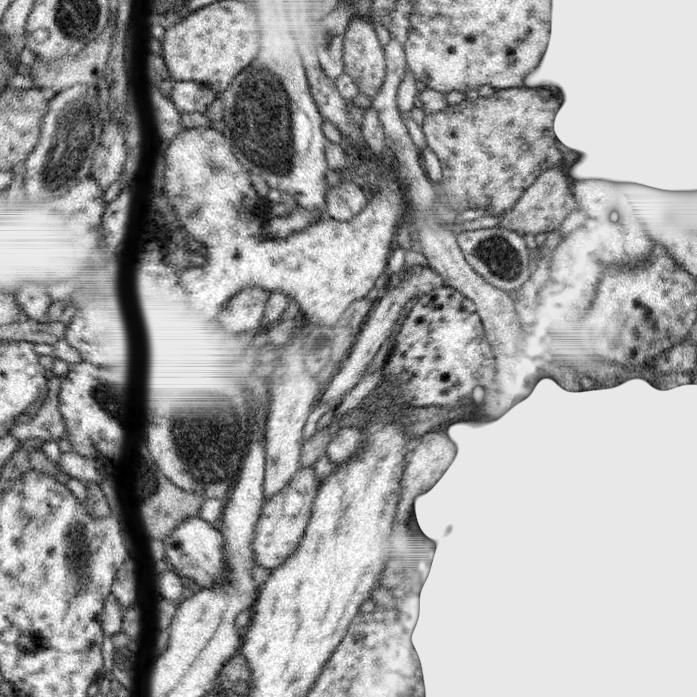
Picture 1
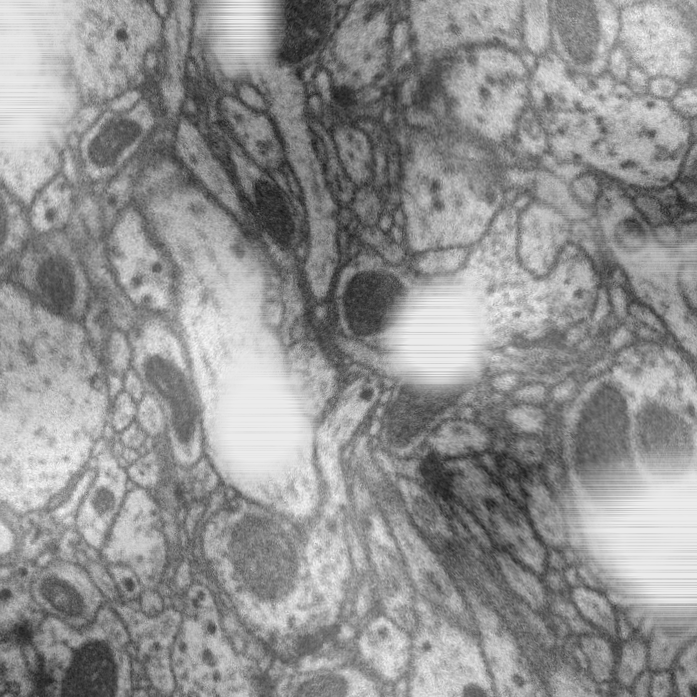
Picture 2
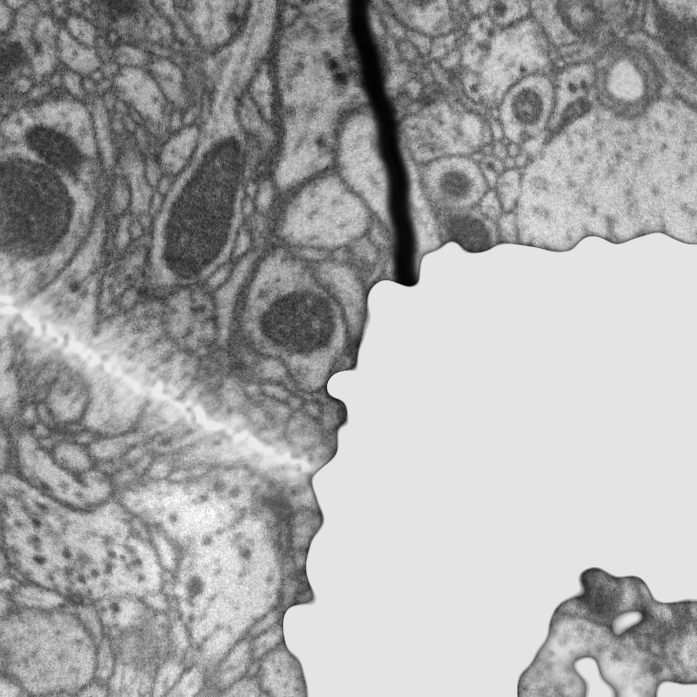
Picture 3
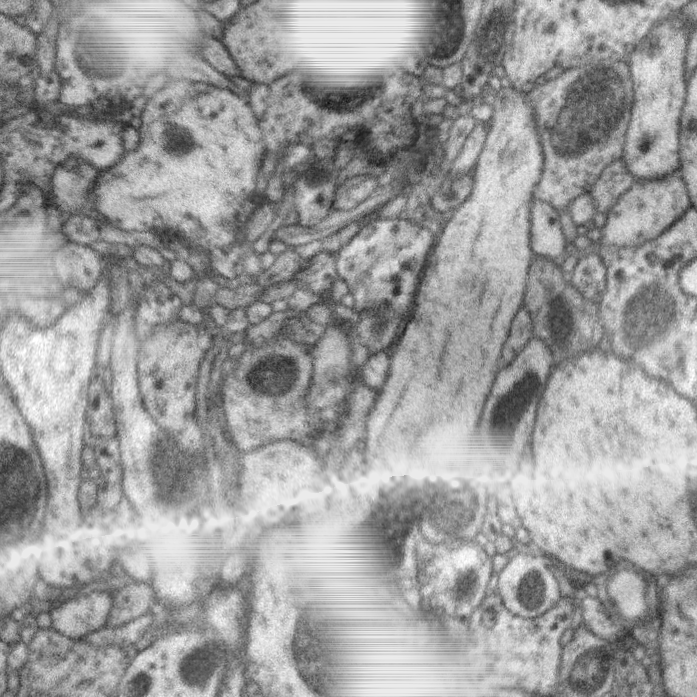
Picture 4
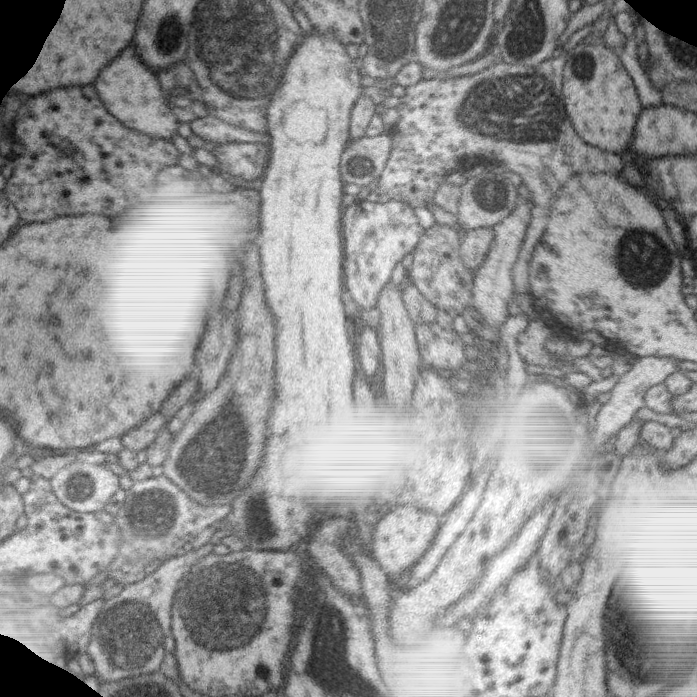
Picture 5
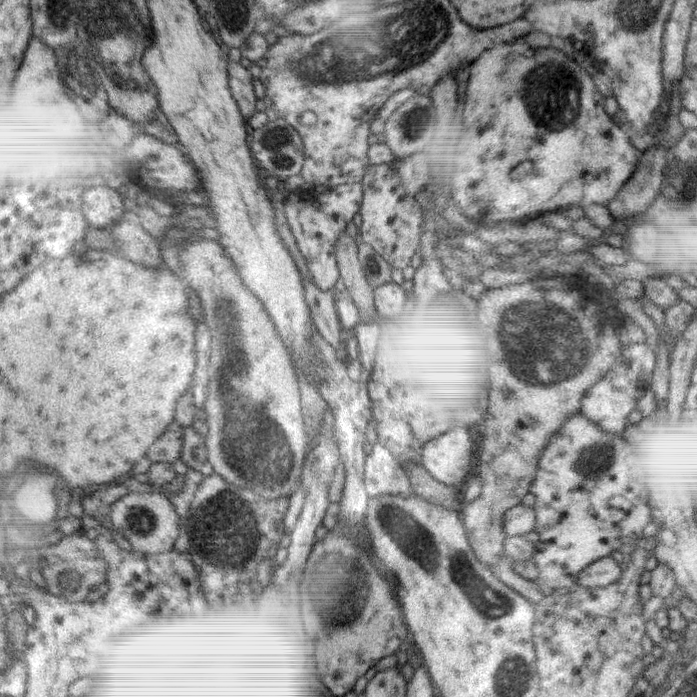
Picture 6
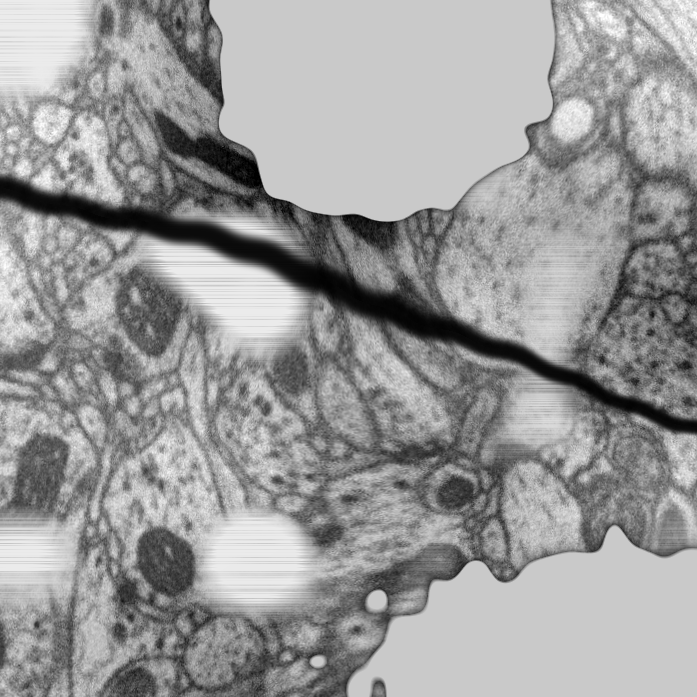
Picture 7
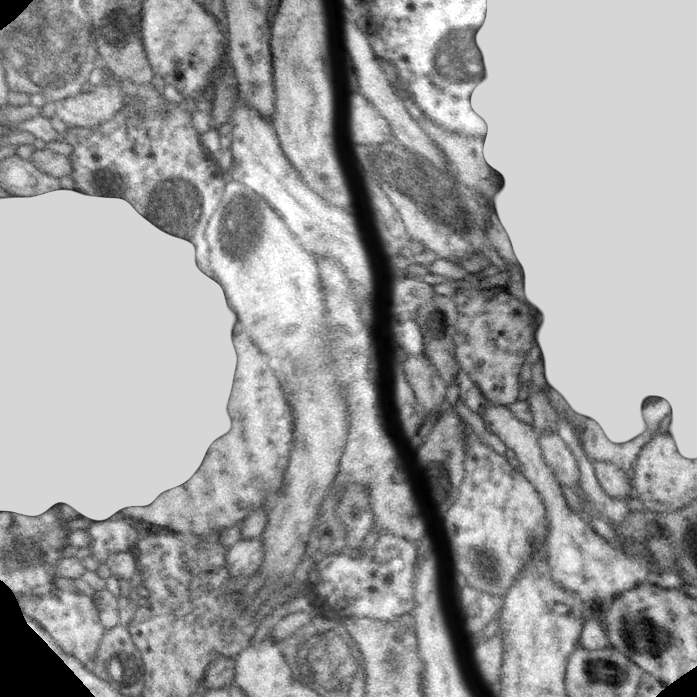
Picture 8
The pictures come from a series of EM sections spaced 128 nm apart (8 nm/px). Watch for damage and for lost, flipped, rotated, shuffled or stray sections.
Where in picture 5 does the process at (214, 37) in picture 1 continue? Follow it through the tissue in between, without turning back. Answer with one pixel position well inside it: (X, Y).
(598, 93)

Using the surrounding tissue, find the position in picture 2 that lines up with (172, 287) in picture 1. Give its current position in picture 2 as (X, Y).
(407, 144)

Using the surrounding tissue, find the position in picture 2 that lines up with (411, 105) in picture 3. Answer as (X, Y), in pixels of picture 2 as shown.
(204, 505)

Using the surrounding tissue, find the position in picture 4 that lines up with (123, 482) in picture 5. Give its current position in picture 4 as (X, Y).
(502, 569)

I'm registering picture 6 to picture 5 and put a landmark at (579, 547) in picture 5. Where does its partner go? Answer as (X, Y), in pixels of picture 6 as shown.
(624, 423)

